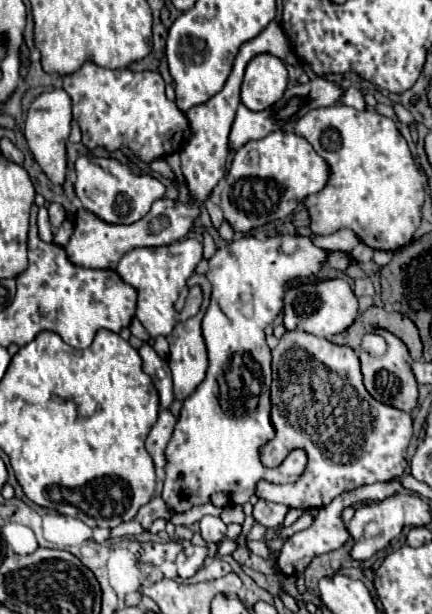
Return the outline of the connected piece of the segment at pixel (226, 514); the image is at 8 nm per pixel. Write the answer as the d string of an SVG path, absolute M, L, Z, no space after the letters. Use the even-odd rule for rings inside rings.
M234 504L226 506L223 509L223 511L222 511L221 515L220 515L220 518L223 520L223 522L226 525L231 524L231 523L235 523L235 522L236 523L240 522L239 524L242 524L242 522L244 522L244 513L243 513L243 511L235 510L233 505Z

